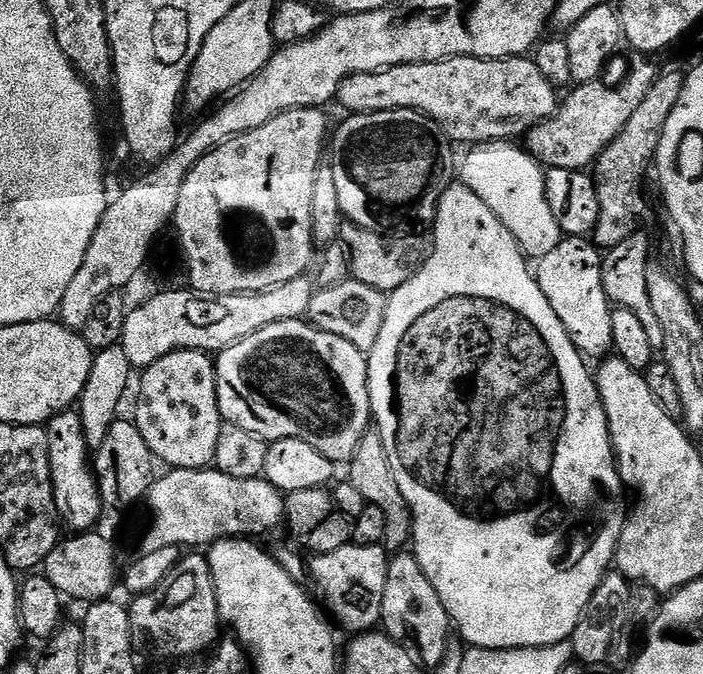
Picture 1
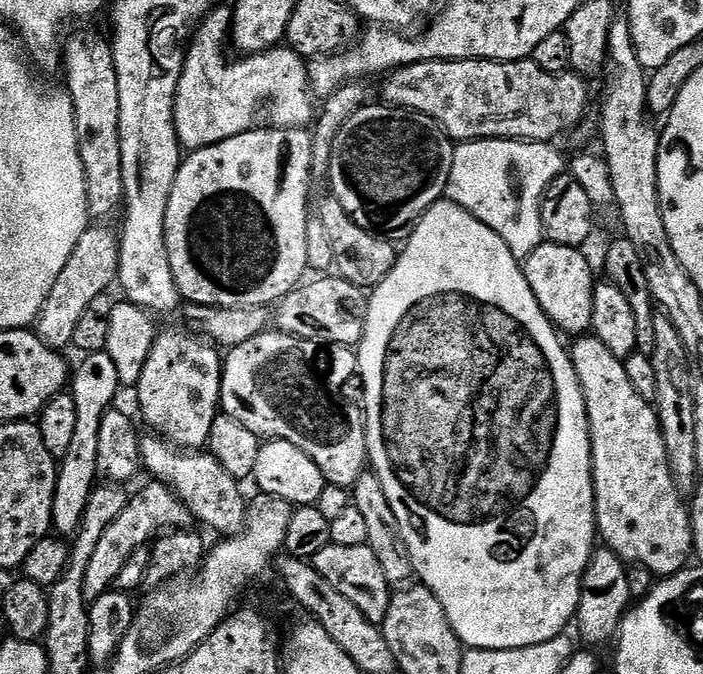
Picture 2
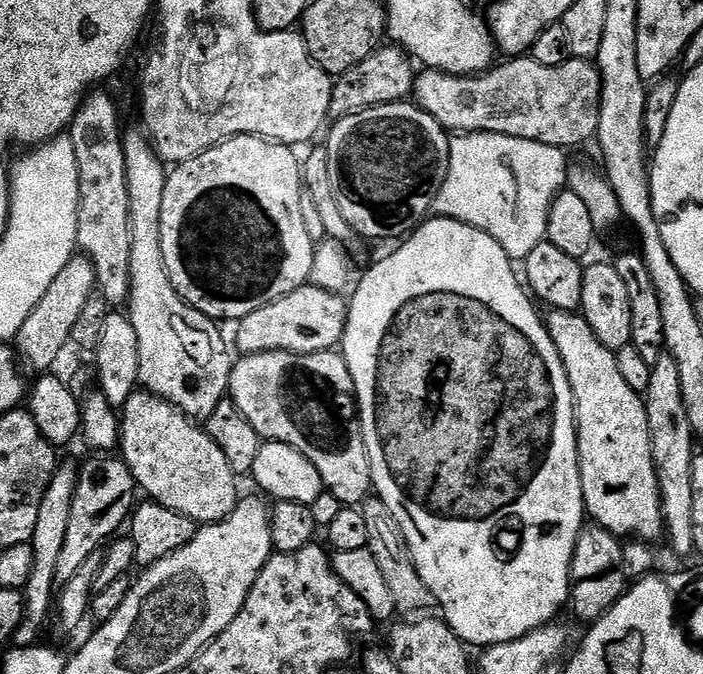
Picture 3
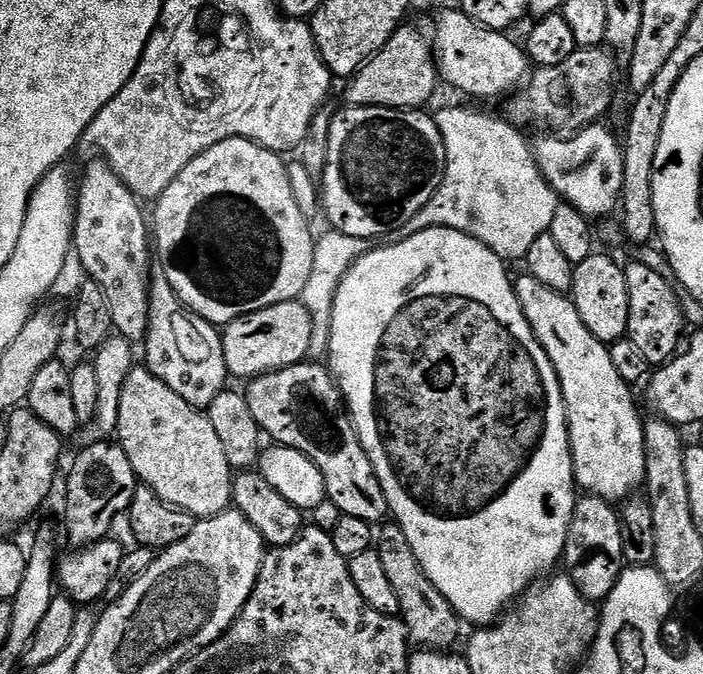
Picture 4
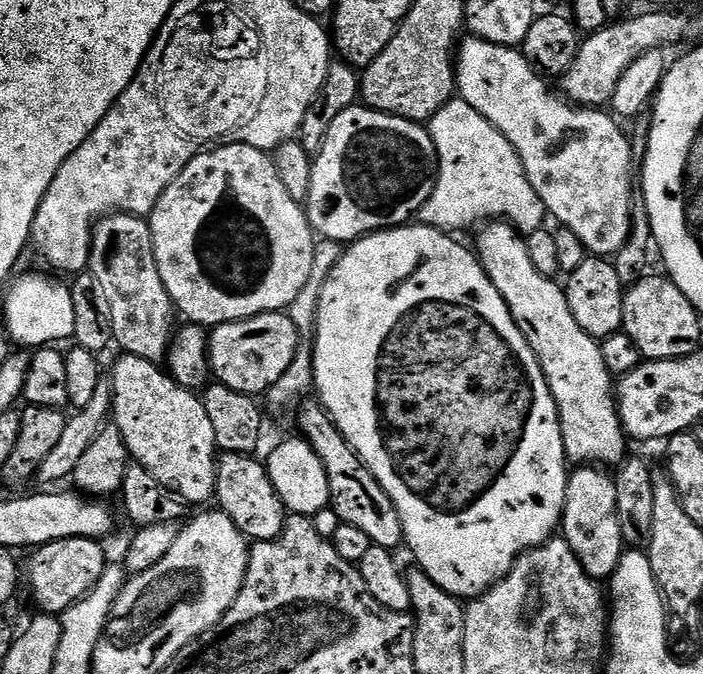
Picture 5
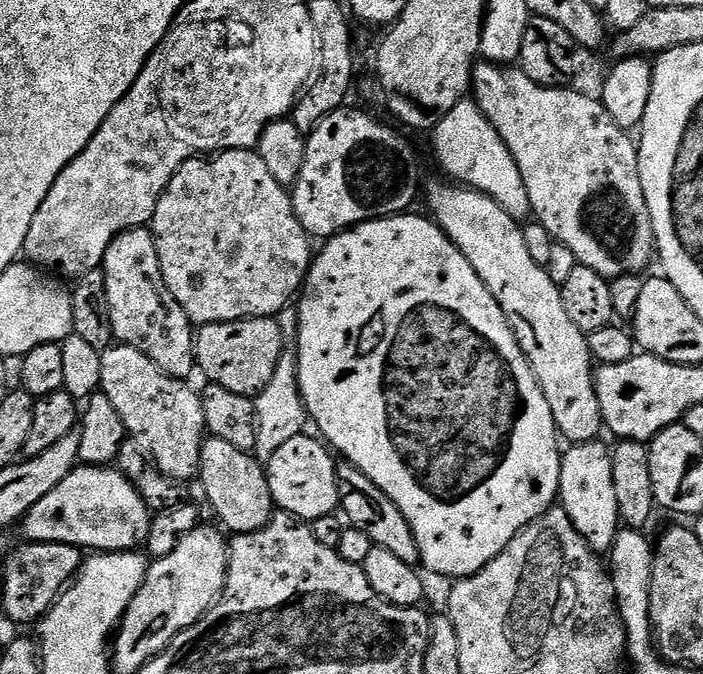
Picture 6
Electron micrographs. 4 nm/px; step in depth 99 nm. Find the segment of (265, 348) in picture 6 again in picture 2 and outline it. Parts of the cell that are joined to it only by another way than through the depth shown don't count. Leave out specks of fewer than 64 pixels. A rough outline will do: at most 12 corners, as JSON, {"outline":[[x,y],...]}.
{"outline":[[335,274],[279,301],[275,327],[319,344],[359,345],[365,289]]}

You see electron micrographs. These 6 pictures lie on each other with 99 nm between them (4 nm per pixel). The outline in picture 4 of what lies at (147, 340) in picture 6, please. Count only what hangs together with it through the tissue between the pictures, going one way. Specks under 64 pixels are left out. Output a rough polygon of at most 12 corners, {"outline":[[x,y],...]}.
{"outline":[[95,158],[72,246],[115,335],[148,334],[154,248],[141,201]]}

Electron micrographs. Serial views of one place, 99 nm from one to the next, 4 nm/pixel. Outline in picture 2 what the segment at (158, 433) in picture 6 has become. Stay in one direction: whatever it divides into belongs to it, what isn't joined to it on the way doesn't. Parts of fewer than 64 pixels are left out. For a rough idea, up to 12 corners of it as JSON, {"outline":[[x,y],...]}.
{"outline":[[155,434],[140,462],[195,521],[244,532],[241,485],[207,451]]}

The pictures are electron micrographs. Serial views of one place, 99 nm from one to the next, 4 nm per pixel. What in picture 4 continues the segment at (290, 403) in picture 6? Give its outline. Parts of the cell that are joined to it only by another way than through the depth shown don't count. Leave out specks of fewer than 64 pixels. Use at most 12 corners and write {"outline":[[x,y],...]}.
{"outline":[[333,228],[315,241],[300,297],[311,315],[307,359],[327,359],[333,302],[371,241]]}

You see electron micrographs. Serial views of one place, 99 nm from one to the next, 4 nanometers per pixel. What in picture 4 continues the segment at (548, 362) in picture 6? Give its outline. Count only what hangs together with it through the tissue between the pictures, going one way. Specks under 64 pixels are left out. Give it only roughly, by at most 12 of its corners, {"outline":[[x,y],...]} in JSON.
{"outline":[[515,285],[560,379],[577,485],[623,502],[644,420],[572,299]]}

